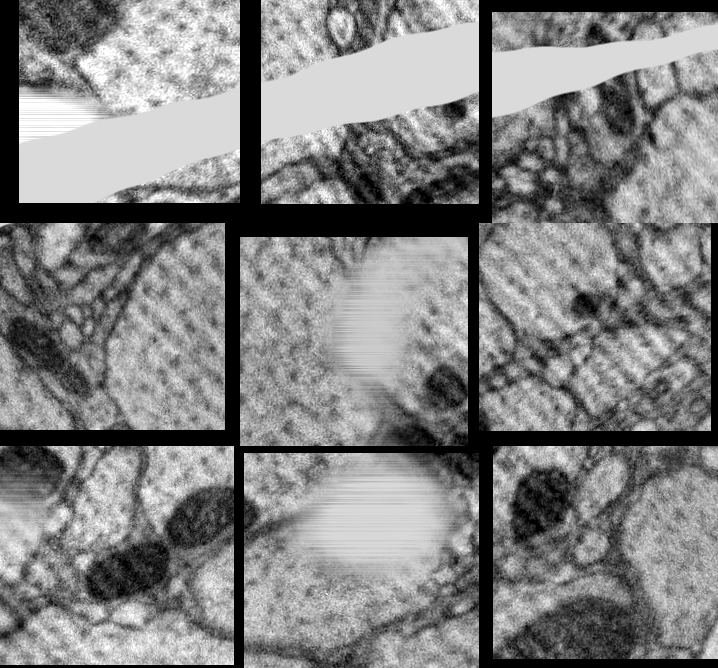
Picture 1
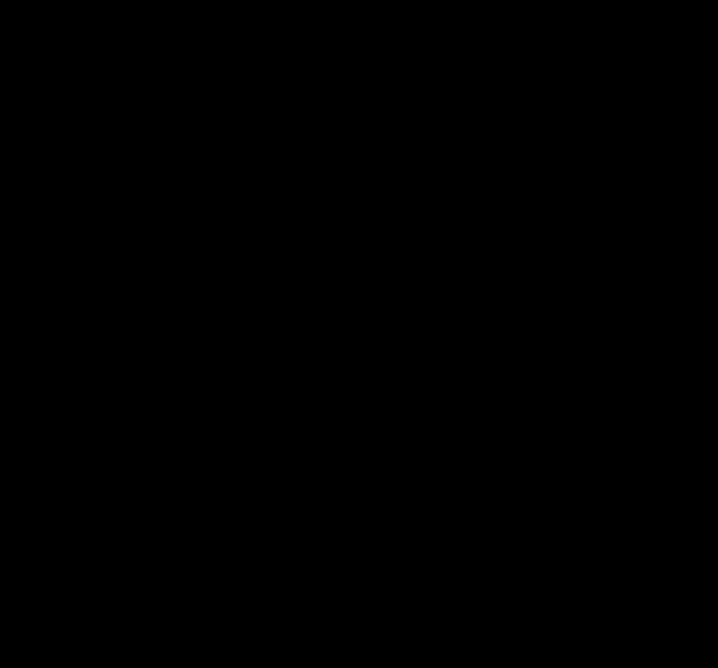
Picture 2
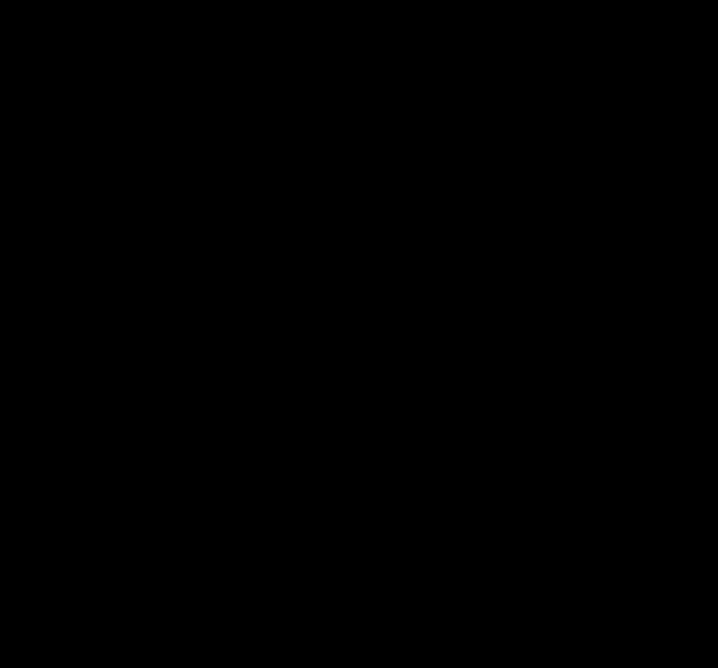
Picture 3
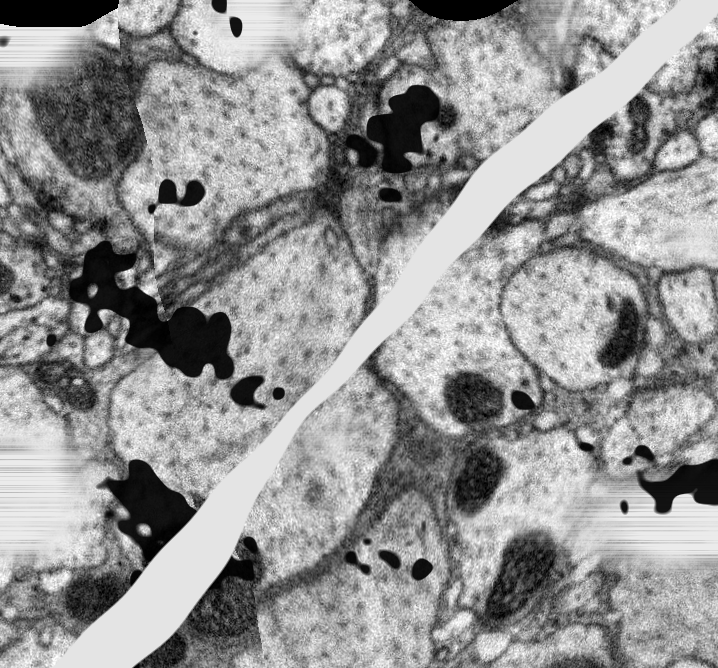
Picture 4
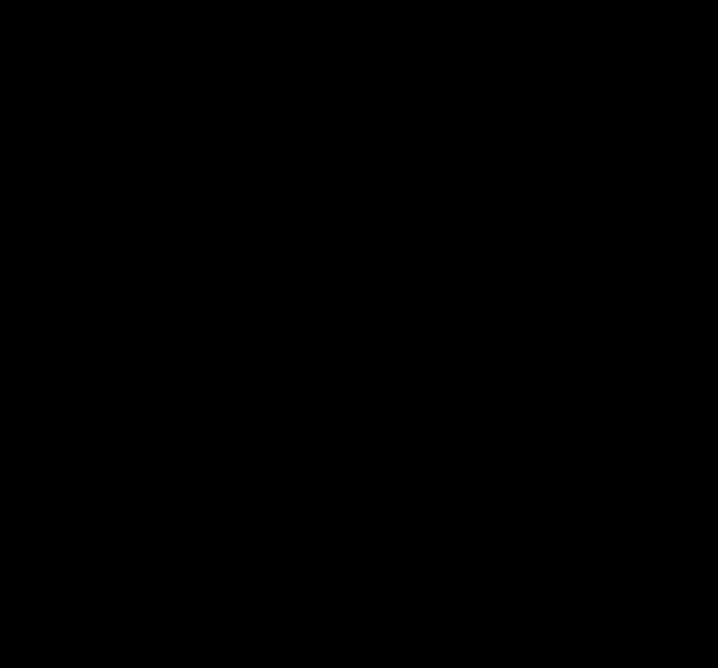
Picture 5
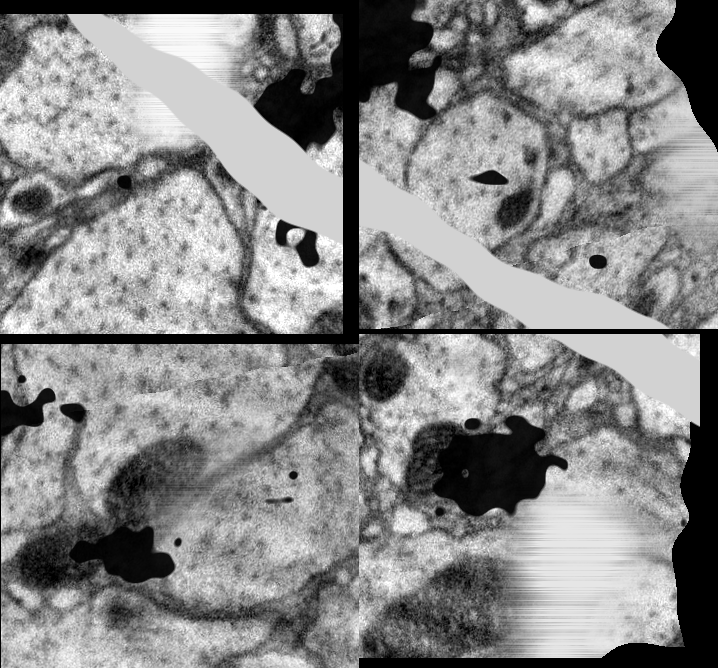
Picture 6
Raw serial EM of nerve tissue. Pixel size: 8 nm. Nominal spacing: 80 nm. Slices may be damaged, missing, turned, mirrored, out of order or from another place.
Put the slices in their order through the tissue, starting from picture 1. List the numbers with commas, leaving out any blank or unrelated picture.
1, 6, 4

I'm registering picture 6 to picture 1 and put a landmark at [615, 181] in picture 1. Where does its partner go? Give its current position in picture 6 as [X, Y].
[534, 49]

